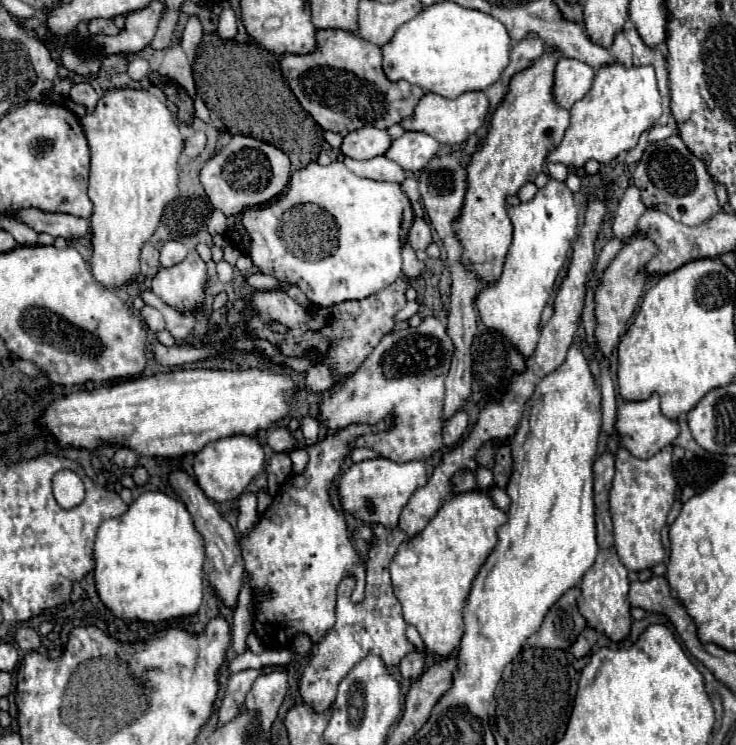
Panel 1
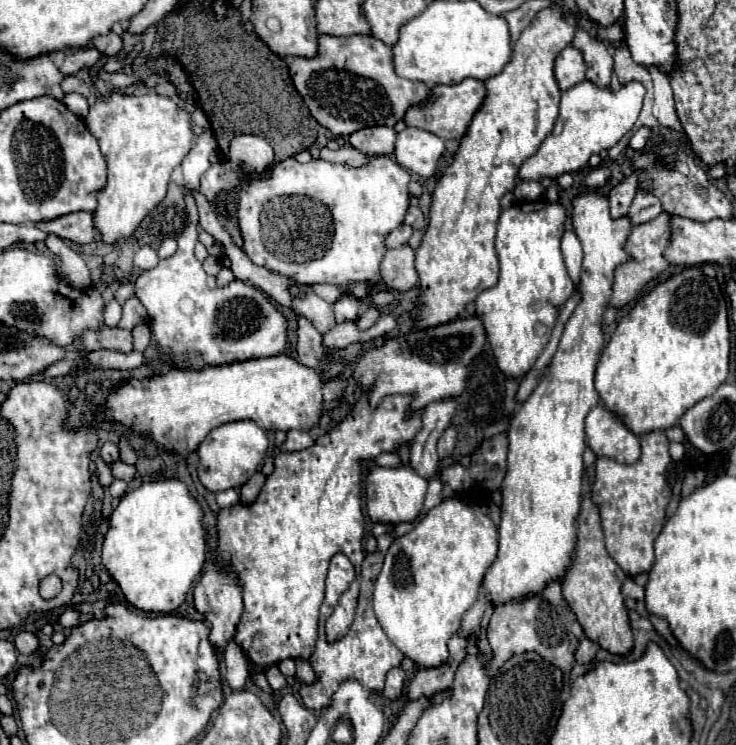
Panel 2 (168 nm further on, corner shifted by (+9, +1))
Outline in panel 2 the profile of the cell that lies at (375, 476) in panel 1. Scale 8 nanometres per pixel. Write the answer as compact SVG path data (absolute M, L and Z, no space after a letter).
M410 465L402 467L372 467L366 475L366 511L368 517L374 523L386 523L386 525L398 525L404 521L412 521L418 511L422 509L424 495L428 481L424 477L418 477Z

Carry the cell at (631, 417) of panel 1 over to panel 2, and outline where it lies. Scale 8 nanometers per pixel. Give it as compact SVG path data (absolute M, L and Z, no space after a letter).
M602 403L596 405L586 417L586 441L598 457L612 457L620 463L634 463L634 461L638 461L638 457L642 453L640 437L624 425L620 415L616 415L614 411L608 411Z

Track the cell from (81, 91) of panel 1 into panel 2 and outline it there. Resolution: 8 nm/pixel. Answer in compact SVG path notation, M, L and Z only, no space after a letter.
M68 75L62 81L62 91L64 93L78 93L82 97L88 97L90 95L90 85L86 81L82 81L80 77L76 77L76 75Z

